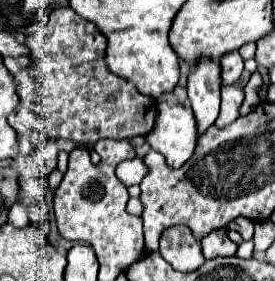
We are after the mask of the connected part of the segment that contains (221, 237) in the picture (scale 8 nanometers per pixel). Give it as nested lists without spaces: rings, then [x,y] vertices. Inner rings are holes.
[[[218,228],[218,230],[212,230],[210,234],[206,234],[202,240],[202,252],[204,252],[204,258],[216,258],[216,256],[234,256],[236,254],[236,244],[228,238],[226,230],[224,228]]]

